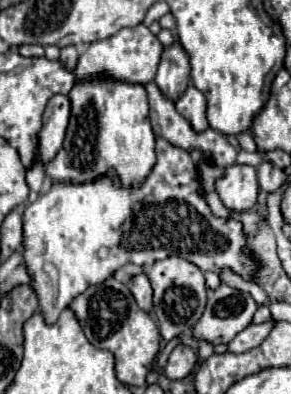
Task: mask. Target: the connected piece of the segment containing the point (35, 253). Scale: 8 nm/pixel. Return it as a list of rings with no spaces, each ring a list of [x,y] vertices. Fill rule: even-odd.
[[[157,137],[157,165],[153,173],[145,179],[143,187],[127,191],[115,183],[115,179],[97,179],[95,183],[83,183],[75,187],[73,183],[53,183],[49,193],[41,195],[35,203],[29,203],[23,213],[23,257],[27,271],[31,275],[31,287],[39,299],[39,311],[47,325],[53,325],[61,311],[83,293],[89,285],[99,285],[113,277],[117,269],[127,263],[153,265],[159,259],[179,255],[195,263],[201,271],[221,273],[223,267],[231,267],[241,277],[251,279],[257,263],[245,253],[245,233],[239,221],[213,217],[203,195],[197,175],[197,167],[187,151],[171,147]]]

